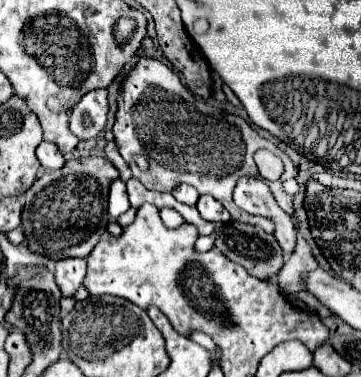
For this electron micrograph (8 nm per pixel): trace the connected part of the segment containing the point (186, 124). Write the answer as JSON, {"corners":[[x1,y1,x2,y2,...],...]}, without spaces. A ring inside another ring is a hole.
{"corners":[[142,55,138,63,130,69,130,73,120,83,120,93,116,97,118,111,114,123,116,145,120,155,130,165,132,175,140,177,140,181,160,193,172,191,180,183,188,183,198,189,198,193,210,193,216,201,220,201,232,215,234,221,250,223,262,227,266,233,274,231,274,223,266,217,256,217,244,213,232,201,232,189,240,175,258,175,254,153,262,147,276,153,284,165,284,175,296,175,296,165,288,159,284,151,280,151,272,141,260,137,242,117,222,111,216,105,210,105,202,97,196,97,186,89,166,63],[132,155,144,155,150,163,150,171,140,171,134,163]]}

